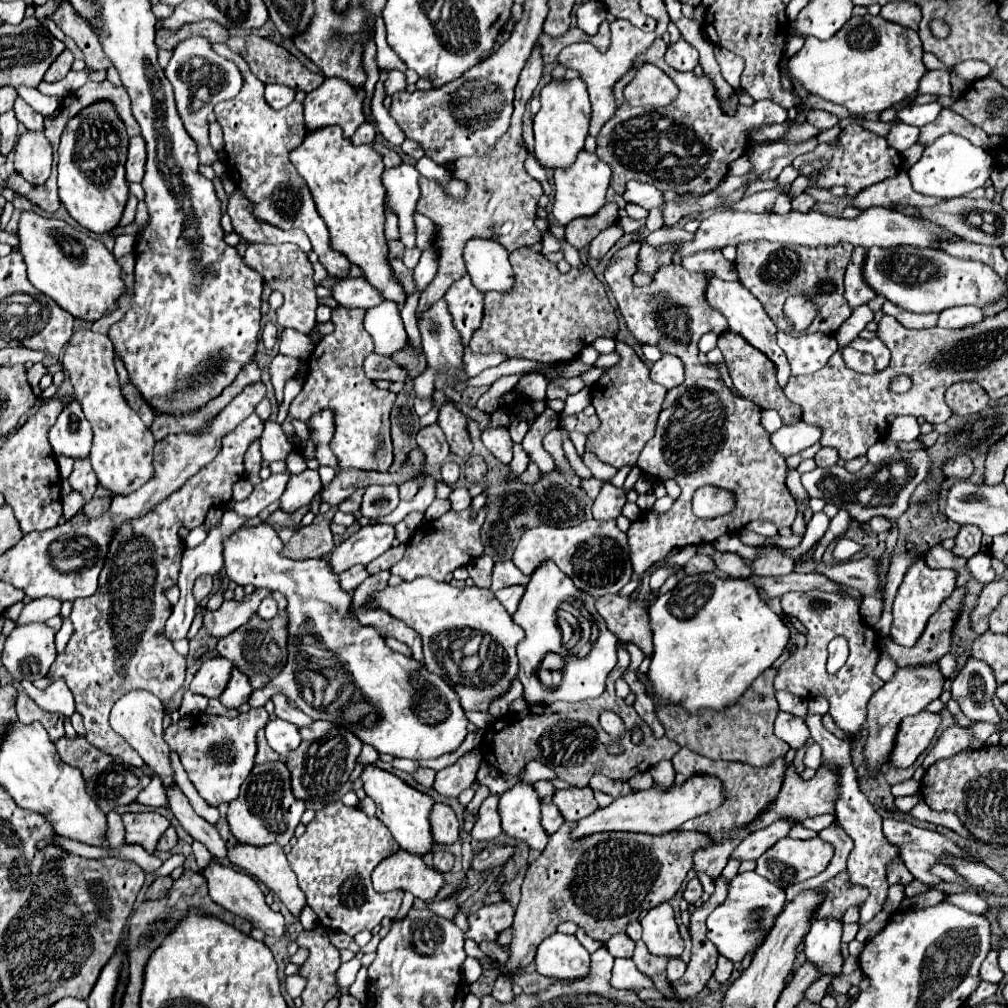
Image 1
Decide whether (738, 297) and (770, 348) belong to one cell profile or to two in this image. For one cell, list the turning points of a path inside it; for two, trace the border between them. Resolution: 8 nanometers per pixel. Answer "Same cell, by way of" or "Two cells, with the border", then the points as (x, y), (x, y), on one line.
Same cell, by way of (752, 323)

